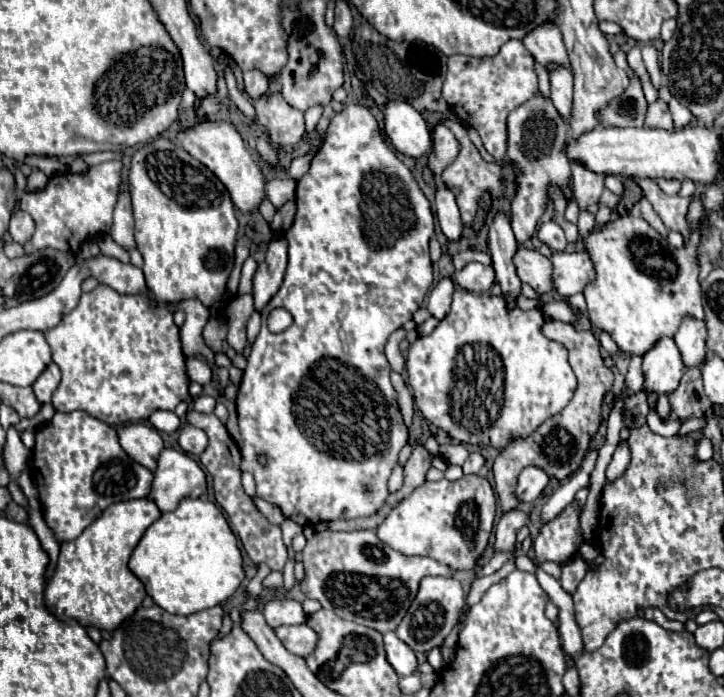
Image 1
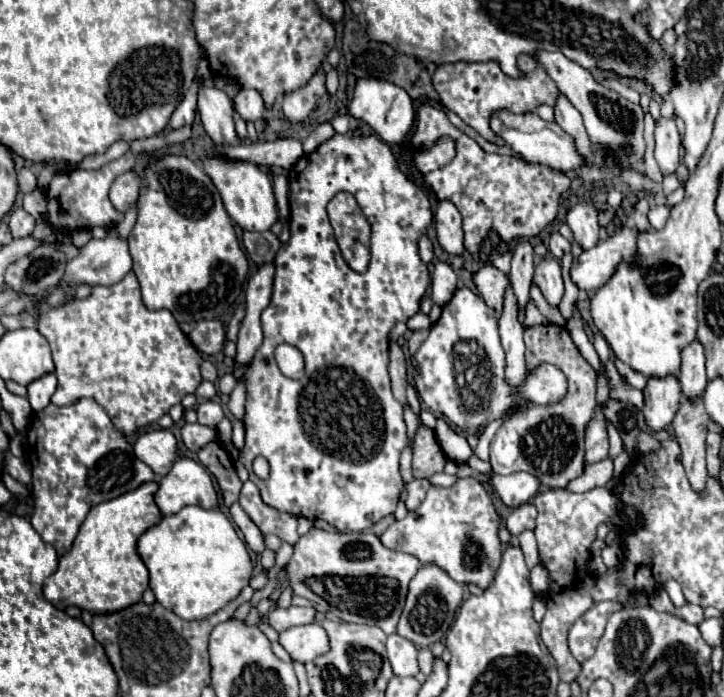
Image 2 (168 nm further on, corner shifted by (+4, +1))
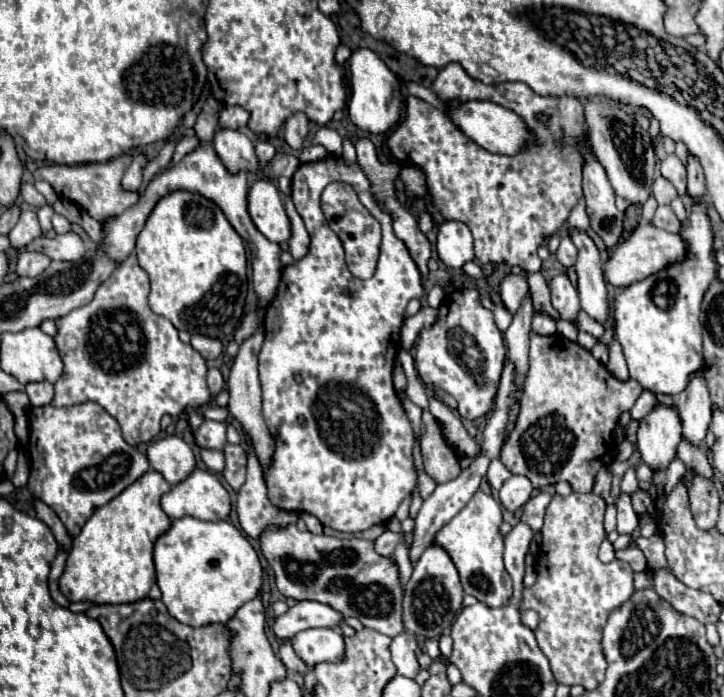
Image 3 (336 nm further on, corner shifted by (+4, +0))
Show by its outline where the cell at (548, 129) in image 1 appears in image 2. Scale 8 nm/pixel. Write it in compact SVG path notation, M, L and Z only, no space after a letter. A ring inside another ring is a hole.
M521 239L515 249L513 249L513 259L511 259L511 271L509 279L513 283L519 309L525 309L529 301L529 287L531 287L531 277L533 277L533 247L527 239Z

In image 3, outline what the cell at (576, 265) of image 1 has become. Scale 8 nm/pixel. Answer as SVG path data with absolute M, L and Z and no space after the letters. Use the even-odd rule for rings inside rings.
M641 222L635 228L635 232L629 236L629 240L621 242L609 254L609 260L605 262L603 272L605 272L605 278L607 278L609 284L613 284L613 286L631 286L633 282L645 280L647 276L657 274L671 264L683 262L687 258L687 252L689 252L689 246L687 246L687 242L683 240L681 234L671 234L671 232L655 228L653 224Z

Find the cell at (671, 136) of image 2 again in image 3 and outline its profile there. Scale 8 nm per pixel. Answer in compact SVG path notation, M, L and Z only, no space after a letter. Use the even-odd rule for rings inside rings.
M671 154L671 156L667 156L667 158L661 162L659 170L661 170L661 174L677 188L679 198L681 198L681 196L687 192L687 170L685 170L683 162L681 162L675 154Z

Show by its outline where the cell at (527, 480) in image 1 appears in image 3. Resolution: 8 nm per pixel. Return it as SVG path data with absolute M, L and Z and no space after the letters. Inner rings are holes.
M511 476L499 490L499 498L501 498L501 504L515 512L519 510L529 498L531 498L531 492L533 492L533 486L529 482L529 478L523 478L523 476Z

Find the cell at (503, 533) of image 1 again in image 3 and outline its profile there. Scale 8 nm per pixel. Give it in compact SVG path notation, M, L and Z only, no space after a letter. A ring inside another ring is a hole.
M539 492L537 496L533 496L525 506L523 506L523 522L527 522L533 532L539 532L543 526L543 516L545 516L545 508L551 502L551 494L547 492Z

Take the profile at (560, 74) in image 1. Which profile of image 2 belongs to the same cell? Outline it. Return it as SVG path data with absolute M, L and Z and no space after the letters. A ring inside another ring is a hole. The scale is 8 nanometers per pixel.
M559 93L557 103L555 103L555 121L563 131L567 131L571 137L575 137L575 145L581 155L587 155L591 161L595 161L595 155L591 153L591 141L587 137L587 131L583 127L581 113L567 101L563 93Z

